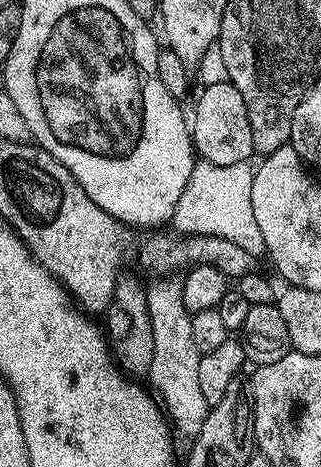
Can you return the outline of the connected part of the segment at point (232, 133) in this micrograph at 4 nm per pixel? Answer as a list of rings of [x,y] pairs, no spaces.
[[[231,82],[204,86],[195,103],[195,116],[189,119],[191,141],[195,145],[198,158],[213,165],[237,165],[246,163],[256,154],[253,145],[253,129],[249,125],[249,113],[241,93]]]

